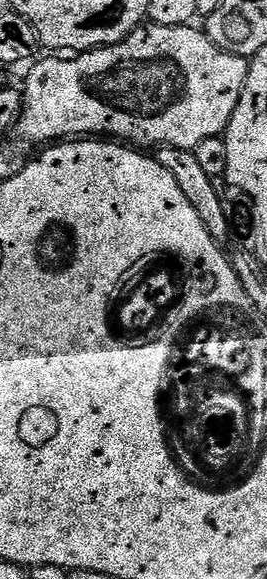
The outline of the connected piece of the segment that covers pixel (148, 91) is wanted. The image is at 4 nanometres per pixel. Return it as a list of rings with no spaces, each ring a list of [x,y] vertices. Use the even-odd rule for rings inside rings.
[[[147,22],[132,32],[124,41],[111,47],[96,47],[93,51],[83,51],[73,57],[50,57],[54,59],[39,58],[29,68],[30,76],[26,79],[22,97],[22,116],[18,119],[17,134],[22,134],[27,139],[25,142],[42,143],[41,145],[54,145],[59,141],[74,141],[79,137],[109,137],[114,141],[129,141],[135,148],[152,149],[175,147],[177,150],[193,152],[204,141],[217,139],[225,132],[232,121],[232,113],[236,113],[236,105],[240,101],[240,93],[244,93],[244,85],[248,81],[250,65],[244,56],[233,55],[218,48],[206,35],[205,30],[197,26],[165,27]]]

